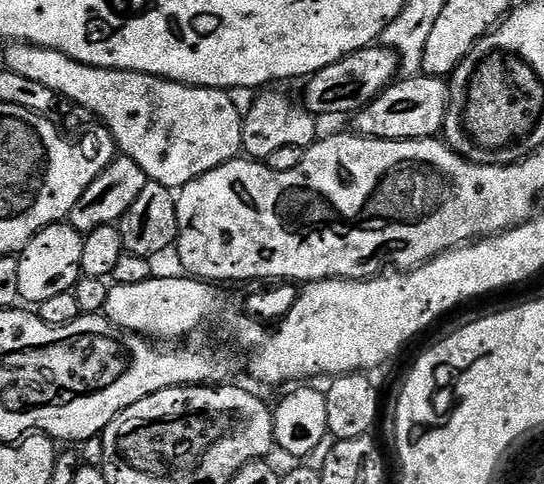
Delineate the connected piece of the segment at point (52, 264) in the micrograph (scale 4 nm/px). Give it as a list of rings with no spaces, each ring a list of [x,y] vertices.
[[[70,222],[54,223],[41,229],[29,241],[29,245],[18,256],[21,265],[20,300],[24,304],[38,305],[57,297],[57,293],[72,290],[75,282],[83,275],[81,269],[81,249],[83,235]]]

